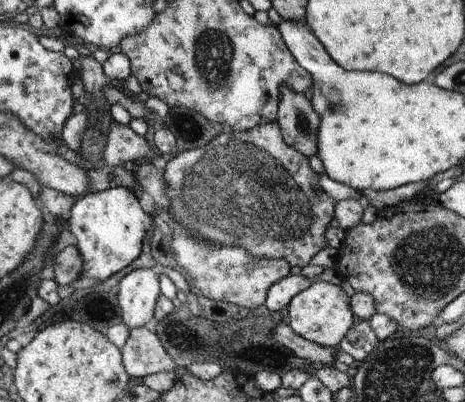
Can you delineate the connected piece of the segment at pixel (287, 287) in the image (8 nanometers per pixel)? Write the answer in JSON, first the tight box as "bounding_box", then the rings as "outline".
{"bounding_box":[267,274,320,311],"outline":[[[289,274],[287,277],[280,279],[277,283],[274,283],[267,292],[267,307],[271,311],[279,311],[283,309],[283,307],[287,307],[295,295],[311,287],[313,282],[319,281],[319,277],[320,275],[311,281],[302,274]]]}

